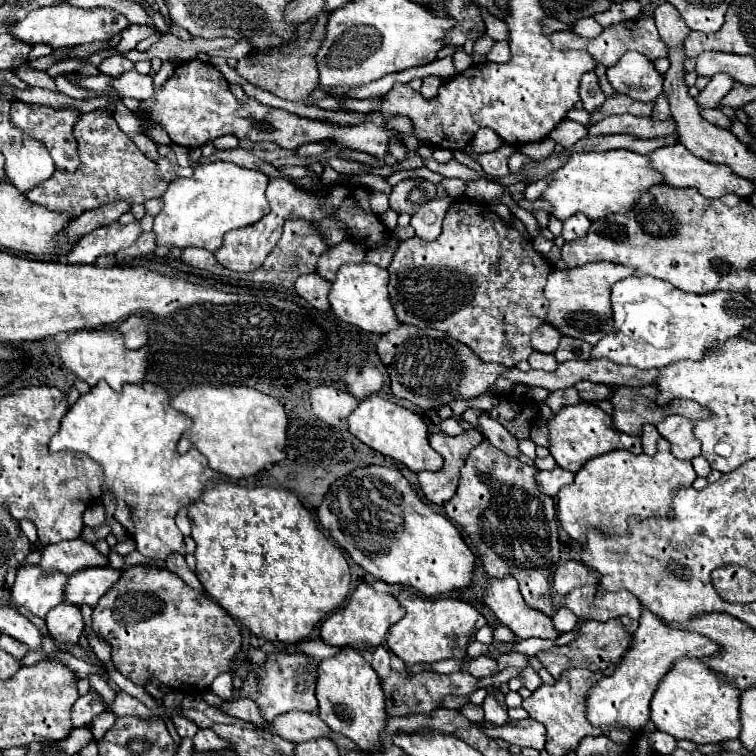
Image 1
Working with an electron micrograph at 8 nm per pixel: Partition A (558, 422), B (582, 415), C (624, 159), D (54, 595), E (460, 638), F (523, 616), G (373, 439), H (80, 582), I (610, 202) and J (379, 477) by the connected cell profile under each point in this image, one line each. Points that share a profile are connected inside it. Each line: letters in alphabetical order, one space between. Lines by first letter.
A B
C I
D
E
F
G
H
J

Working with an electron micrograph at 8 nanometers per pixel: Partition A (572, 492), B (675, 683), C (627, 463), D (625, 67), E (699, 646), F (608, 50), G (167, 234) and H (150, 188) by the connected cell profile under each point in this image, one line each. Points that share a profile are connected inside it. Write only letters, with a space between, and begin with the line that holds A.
A C
B
D
E
F
G
H

